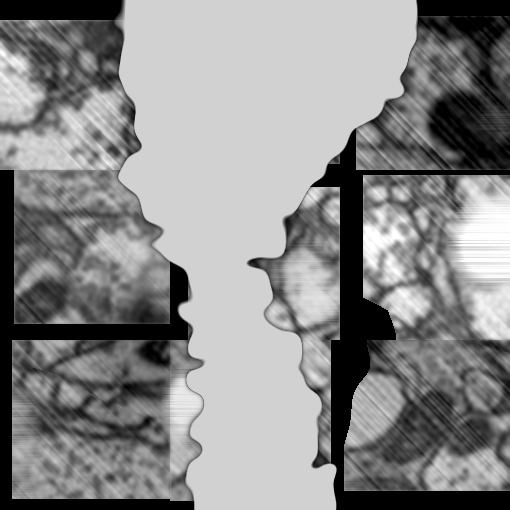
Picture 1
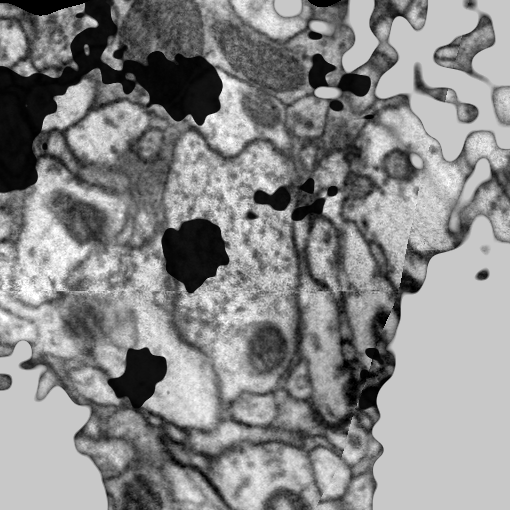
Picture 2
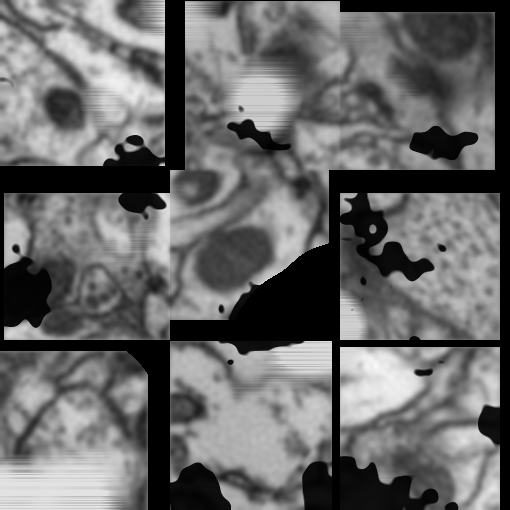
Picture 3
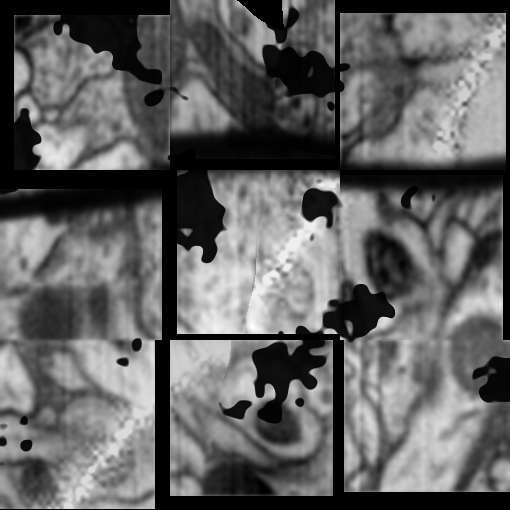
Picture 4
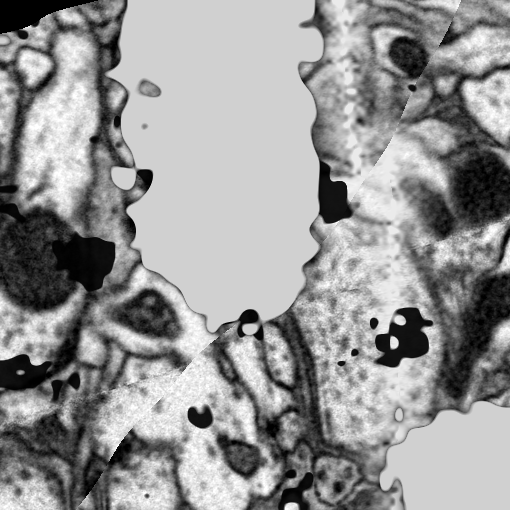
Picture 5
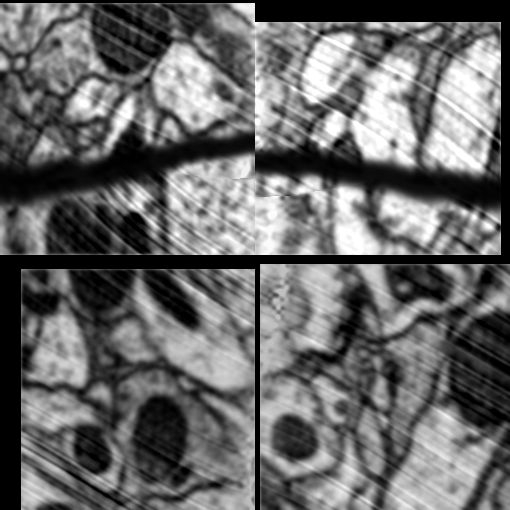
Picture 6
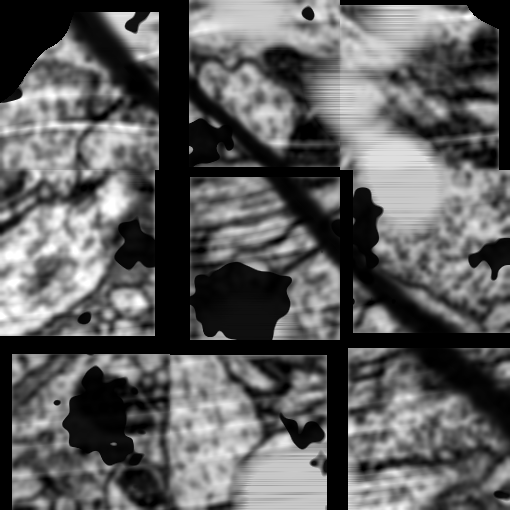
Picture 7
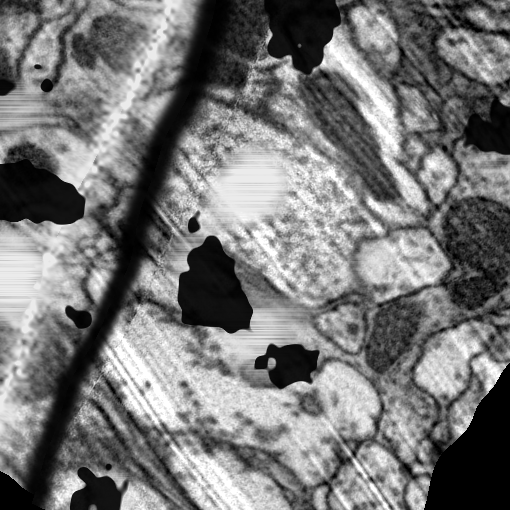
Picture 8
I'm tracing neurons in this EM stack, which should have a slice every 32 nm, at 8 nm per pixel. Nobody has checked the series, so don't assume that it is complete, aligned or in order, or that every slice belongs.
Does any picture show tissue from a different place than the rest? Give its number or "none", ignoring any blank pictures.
7

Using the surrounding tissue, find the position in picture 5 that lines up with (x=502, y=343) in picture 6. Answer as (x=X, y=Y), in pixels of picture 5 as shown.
(x=39, y=286)

